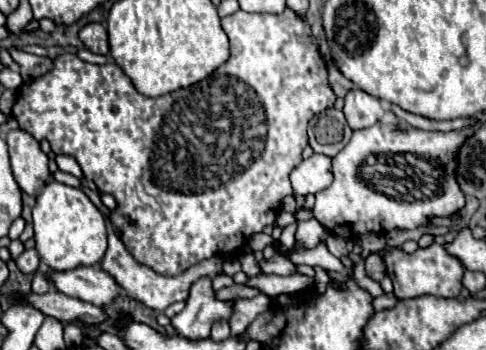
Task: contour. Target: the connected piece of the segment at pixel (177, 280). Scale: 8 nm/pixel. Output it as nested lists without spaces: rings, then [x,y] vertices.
[[[106,218],[106,226],[108,232],[108,247],[106,253],[104,253],[104,257],[102,257],[102,261],[100,261],[100,269],[106,271],[110,277],[114,277],[116,285],[120,285],[122,291],[124,291],[128,297],[132,297],[132,299],[144,303],[144,305],[150,307],[150,309],[164,311],[168,305],[172,305],[172,303],[176,303],[176,301],[186,301],[188,289],[190,289],[190,285],[192,285],[196,279],[200,279],[200,277],[214,277],[216,273],[222,271],[222,259],[214,257],[214,259],[202,261],[202,263],[198,263],[198,265],[186,269],[182,275],[176,275],[176,277],[158,275],[158,273],[154,273],[152,269],[148,269],[146,265],[140,265],[140,263],[134,261],[134,257],[126,251],[124,243],[122,243],[120,237],[116,235],[114,226],[109,218]]]

